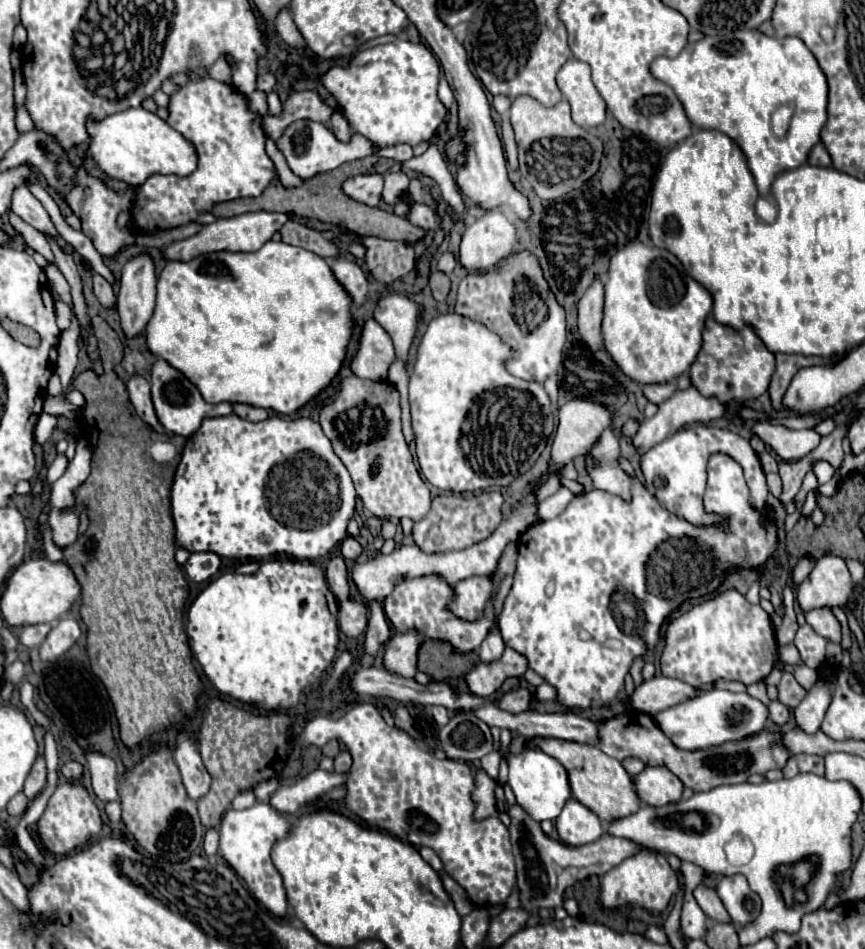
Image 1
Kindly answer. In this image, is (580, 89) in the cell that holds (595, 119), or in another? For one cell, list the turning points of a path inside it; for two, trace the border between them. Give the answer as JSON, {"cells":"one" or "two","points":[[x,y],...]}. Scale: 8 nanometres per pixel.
{"cells":"one","points":[[587,105]]}

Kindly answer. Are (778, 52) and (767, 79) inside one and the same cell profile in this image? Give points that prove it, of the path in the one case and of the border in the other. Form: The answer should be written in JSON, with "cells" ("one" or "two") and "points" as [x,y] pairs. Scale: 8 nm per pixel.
{"cells":"one","points":[[774,66]]}

